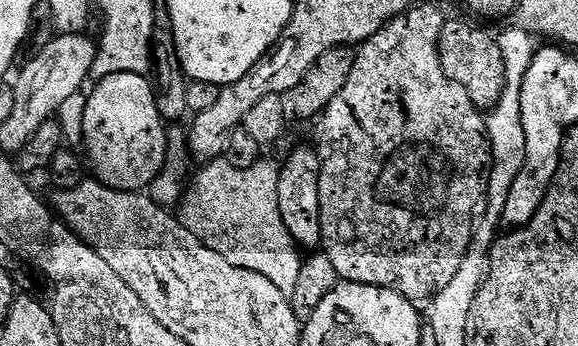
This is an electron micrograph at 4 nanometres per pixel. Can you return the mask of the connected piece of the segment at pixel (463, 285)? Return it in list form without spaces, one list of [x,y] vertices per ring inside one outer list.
[[[517,27],[509,28],[504,30],[503,33],[499,32],[497,34],[498,46],[504,55],[506,85],[496,108],[488,117],[492,168],[486,206],[480,220],[474,226],[474,237],[470,240],[468,251],[460,263],[460,271],[456,271],[452,283],[448,283],[448,287],[441,289],[429,302],[430,317],[428,313],[428,321],[434,327],[439,327],[438,325],[465,327],[468,323],[468,311],[472,311],[472,299],[476,299],[478,288],[485,281],[487,273],[490,272],[490,250],[500,229],[502,212],[508,199],[508,191],[512,191],[512,183],[516,179],[524,159],[526,140],[524,139],[524,127],[520,119],[520,107],[518,104],[520,103],[520,91],[523,87],[523,77],[527,74],[528,67],[531,66],[532,59],[537,53],[538,45],[533,34]]]

